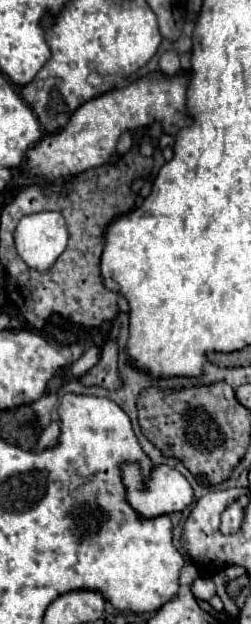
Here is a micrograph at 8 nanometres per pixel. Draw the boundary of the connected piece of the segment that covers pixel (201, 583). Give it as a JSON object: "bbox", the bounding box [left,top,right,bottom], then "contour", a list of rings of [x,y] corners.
{"bbox":[192,576,216,600],"contour":[[[198,576],[194,582],[192,582],[192,594],[194,598],[200,598],[200,600],[210,600],[216,592],[214,592],[214,582],[210,578],[204,578],[204,576]]]}

